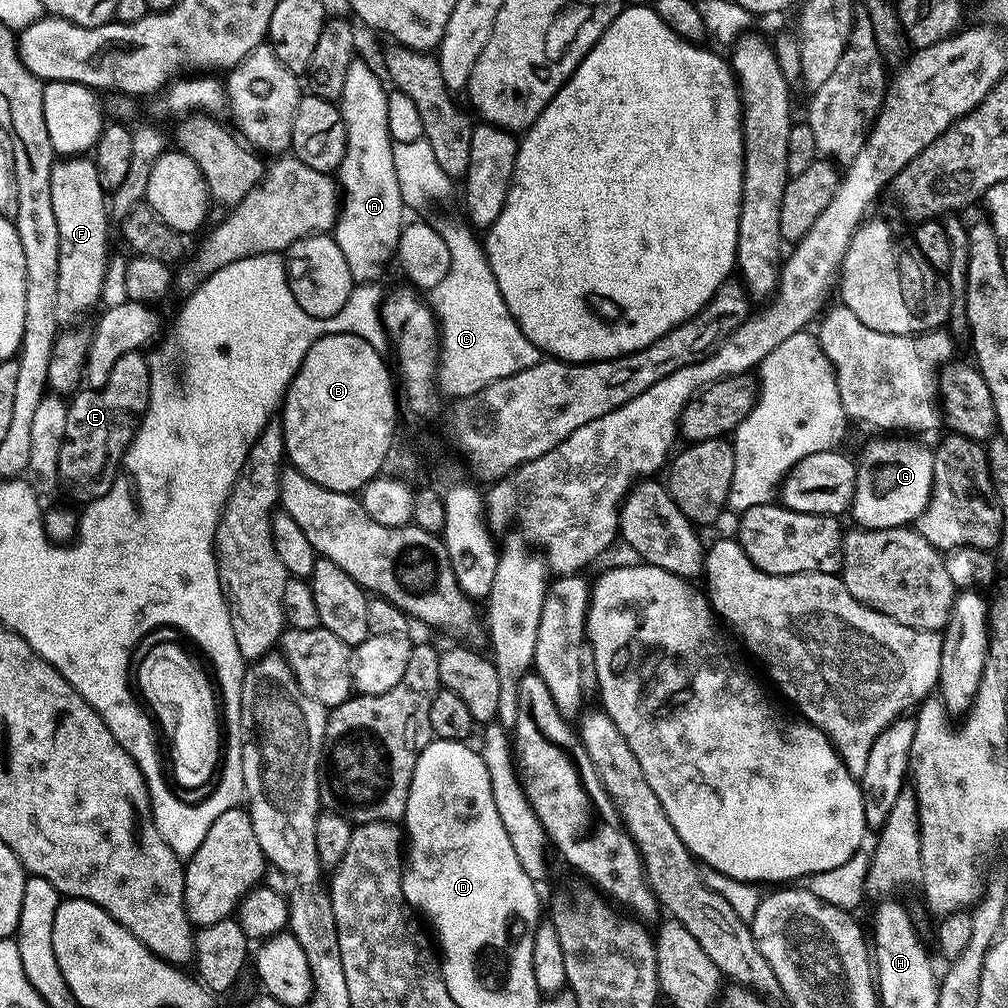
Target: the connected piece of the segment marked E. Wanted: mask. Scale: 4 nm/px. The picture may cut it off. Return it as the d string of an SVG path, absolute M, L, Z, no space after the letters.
M143 351L122 354L114 362L106 386L77 391L67 401L66 434L62 438L62 454L58 454L58 484L70 499L77 500L77 505L94 502L110 490L124 451L148 409L152 370L149 357L144 355Z

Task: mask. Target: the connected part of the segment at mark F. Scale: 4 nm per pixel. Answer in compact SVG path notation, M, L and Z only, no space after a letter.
M84 154L57 159L50 174L50 202L54 205L54 219L58 221L58 322L61 326L72 326L83 321L80 319L99 302L108 276L110 204L102 182L98 182L95 159Z

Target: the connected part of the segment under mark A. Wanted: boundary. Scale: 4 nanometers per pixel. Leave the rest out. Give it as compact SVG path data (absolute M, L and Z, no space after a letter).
M360 58L353 59L338 101L345 124L347 146L336 171L342 199L332 237L342 251L352 281L356 284L375 283L381 279L383 265L391 256L393 259L406 222L406 205L394 167L389 103L389 95L377 74Z

